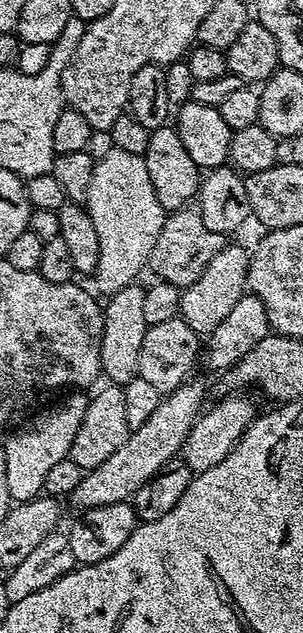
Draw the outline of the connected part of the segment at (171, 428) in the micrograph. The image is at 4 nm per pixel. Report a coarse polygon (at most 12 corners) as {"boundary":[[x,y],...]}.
{"boundary":[[197,378],[168,393],[67,498],[132,501],[180,453],[203,411]]}

